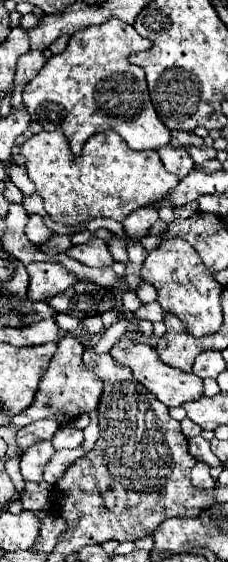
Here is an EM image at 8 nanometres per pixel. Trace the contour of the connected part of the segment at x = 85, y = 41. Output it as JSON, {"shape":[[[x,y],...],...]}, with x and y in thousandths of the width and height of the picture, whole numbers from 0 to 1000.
{"shape":[[[482,34],[447,44],[377,48],[368,55],[333,55],[298,84],[263,98],[228,98],[184,126],[114,151],[105,158],[105,187],[123,190],[123,205],[140,205],[149,219],[175,219],[193,233],[272,233],[307,254],[325,276],[351,276],[386,244],[447,233],[509,233],[579,265],[702,265],[746,254],[746,230],[719,226],[702,208],[675,198],[675,187],[649,169],[632,126],[561,109],[561,98],[588,91],[649,91],[667,73],[614,66],[596,52],[526,34]]]}

